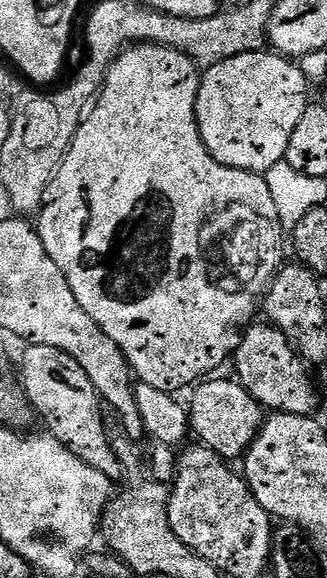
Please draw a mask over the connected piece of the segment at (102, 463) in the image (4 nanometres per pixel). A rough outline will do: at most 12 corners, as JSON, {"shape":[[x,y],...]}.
{"shape":[[29,344],[28,402],[47,432],[119,482],[90,375],[58,347]]}

